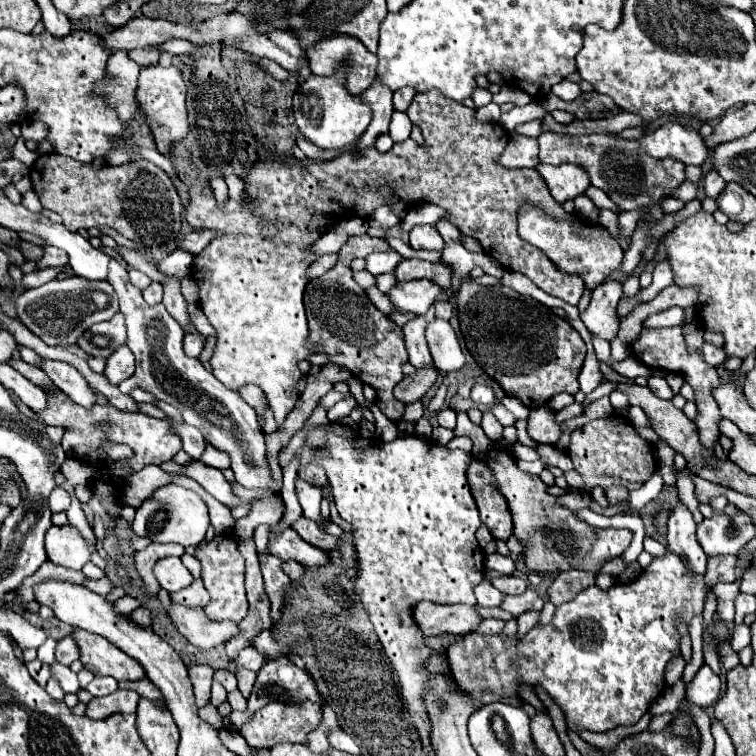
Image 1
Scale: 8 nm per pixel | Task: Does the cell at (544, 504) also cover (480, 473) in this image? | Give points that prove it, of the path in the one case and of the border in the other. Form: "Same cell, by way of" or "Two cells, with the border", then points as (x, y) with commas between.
Two cells, with the border (485, 461), (488, 468), (490, 468), (490, 472), (492, 472), (495, 483), (508, 501), (514, 523), (513, 534)

